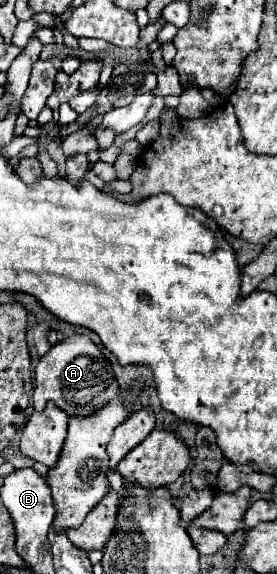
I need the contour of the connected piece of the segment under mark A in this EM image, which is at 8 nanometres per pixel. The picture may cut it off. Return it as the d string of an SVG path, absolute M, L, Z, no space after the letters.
M73 335L57 345L53 345L35 367L35 391L33 407L43 411L47 401L53 401L67 415L87 417L93 415L99 407L105 407L111 399L119 397L121 389L113 375L111 363L101 353L101 349L85 335Z

